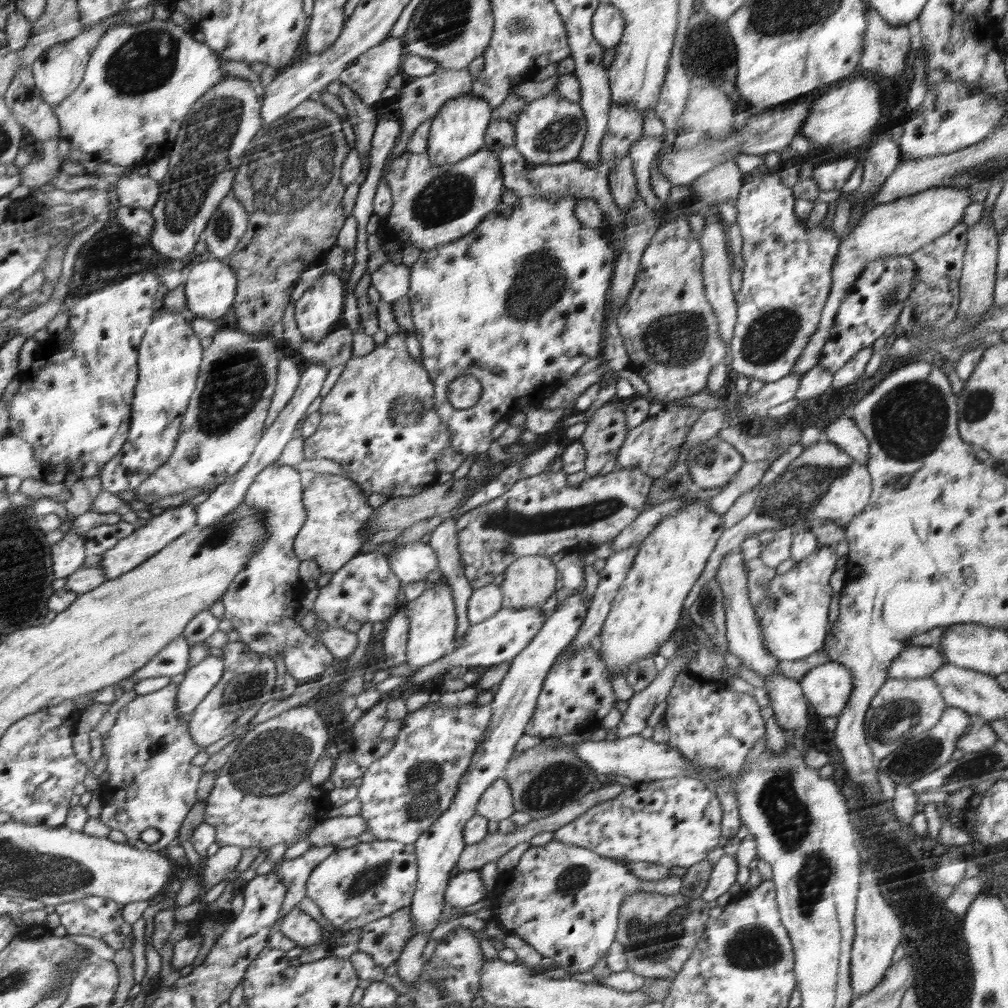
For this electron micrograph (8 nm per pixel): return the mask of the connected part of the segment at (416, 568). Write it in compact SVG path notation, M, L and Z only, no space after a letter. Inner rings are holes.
M422 542L403 545L388 555L389 564L403 584L426 582L426 576L438 567L439 556L430 545Z

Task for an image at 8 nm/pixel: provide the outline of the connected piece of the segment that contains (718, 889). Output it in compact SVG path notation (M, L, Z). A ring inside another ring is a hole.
M726 853L722 855L720 860L714 865L714 870L711 871L711 878L708 880L707 888L701 896L704 902L710 902L722 896L736 882L738 868L738 862L736 862L735 856Z

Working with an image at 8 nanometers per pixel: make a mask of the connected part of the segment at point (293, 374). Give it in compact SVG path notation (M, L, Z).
M292 356L288 360L280 362L279 376L275 387L275 398L272 399L272 406L268 412L266 424L264 424L264 431L278 418L283 408L291 402L292 396L298 390L301 378L298 364L295 363Z

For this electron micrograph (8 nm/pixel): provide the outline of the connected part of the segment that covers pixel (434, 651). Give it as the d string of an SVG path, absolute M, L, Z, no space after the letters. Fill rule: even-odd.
M442 583L436 584L431 590L425 590L416 600L405 602L404 606L408 610L408 622L411 625L411 632L407 642L407 661L412 670L418 670L436 663L446 657L454 642L454 630L459 624L456 616L454 594L449 585Z

